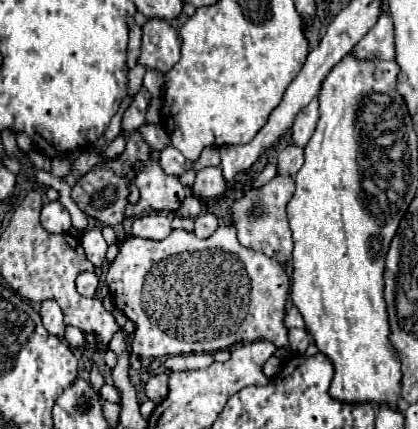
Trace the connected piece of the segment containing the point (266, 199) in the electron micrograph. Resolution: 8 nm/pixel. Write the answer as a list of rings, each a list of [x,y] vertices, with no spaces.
[[[277,173],[269,183],[265,183],[259,189],[249,189],[243,197],[235,199],[229,207],[239,243],[243,247],[249,247],[273,257],[281,265],[285,265],[291,259],[291,249],[293,249],[291,229],[287,225],[287,213],[285,213],[287,203],[293,197],[293,189],[295,189],[295,179]]]

